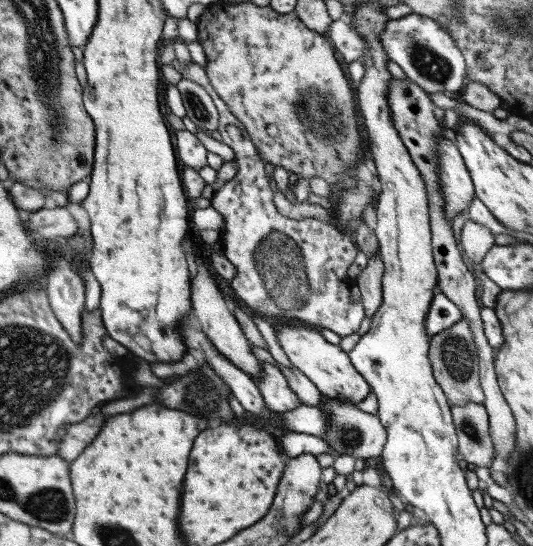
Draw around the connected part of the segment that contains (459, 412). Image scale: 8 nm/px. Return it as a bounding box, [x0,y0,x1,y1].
[451,404,493,468]

